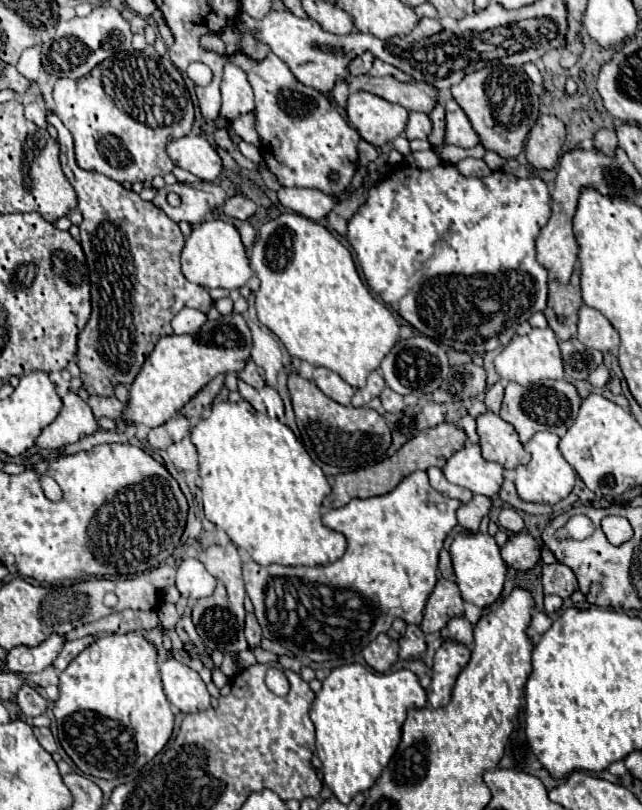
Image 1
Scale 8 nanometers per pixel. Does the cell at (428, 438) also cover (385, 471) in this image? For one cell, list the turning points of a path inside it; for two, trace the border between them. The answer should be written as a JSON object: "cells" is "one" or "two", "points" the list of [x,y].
{"cells":"one","points":[[406,457]]}

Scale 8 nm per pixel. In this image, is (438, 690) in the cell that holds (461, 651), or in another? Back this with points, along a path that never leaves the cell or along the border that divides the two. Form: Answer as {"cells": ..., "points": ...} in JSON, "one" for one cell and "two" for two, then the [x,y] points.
{"cells":"one","points":[[453,652],[446,673],[437,688]]}

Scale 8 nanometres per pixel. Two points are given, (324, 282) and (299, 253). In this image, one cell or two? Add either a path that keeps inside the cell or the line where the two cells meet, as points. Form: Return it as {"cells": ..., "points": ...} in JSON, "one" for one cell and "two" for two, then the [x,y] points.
{"cells":"one","points":[[308,275]]}

